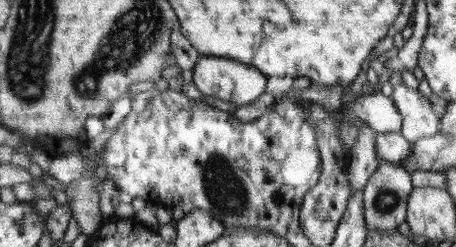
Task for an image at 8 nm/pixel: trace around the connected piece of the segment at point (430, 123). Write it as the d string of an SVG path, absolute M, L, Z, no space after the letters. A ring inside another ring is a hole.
M398 84L391 96L403 115L403 128L400 132L410 143L440 133L440 116L436 115L432 103L418 90Z

